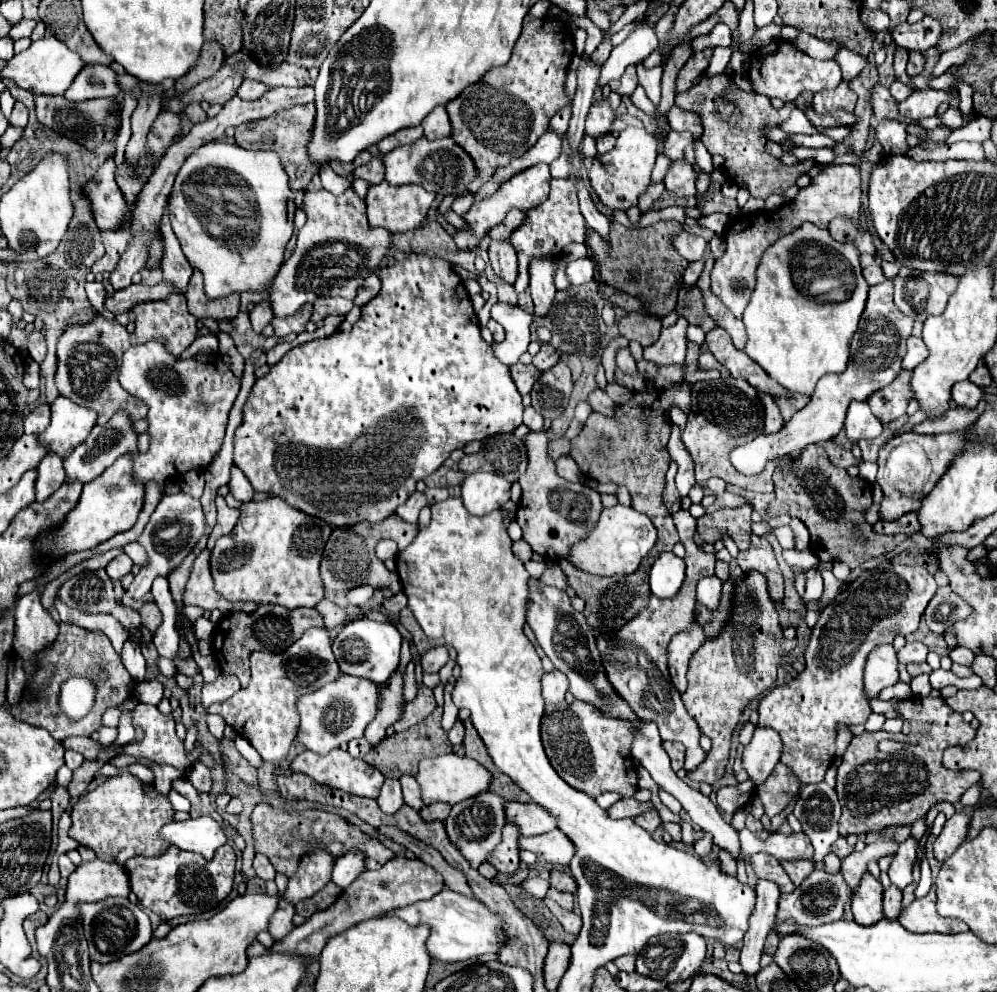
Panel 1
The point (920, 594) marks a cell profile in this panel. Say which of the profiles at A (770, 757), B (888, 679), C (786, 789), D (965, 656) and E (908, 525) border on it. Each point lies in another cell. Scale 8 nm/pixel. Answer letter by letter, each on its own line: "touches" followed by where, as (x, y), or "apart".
A: touches (779, 736)
B: touches (864, 668)
C: touches (791, 772)
D: apart
E: apart

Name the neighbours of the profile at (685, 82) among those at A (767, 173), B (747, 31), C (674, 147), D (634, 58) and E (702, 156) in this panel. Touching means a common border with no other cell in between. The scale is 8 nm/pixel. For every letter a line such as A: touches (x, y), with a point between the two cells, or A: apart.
A: touches (691, 86)
B: apart
C: apart
D: apart
E: apart

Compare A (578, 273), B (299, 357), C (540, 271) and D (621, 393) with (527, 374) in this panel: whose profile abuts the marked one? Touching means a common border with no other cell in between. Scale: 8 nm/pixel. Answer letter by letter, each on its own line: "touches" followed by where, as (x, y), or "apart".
A: apart
B: touches (514, 382)
C: apart
D: apart

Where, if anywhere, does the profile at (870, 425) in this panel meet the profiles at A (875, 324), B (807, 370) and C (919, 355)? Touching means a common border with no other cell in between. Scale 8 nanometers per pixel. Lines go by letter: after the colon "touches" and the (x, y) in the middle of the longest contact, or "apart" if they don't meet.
A: touches (848, 406)
B: apart
C: apart

